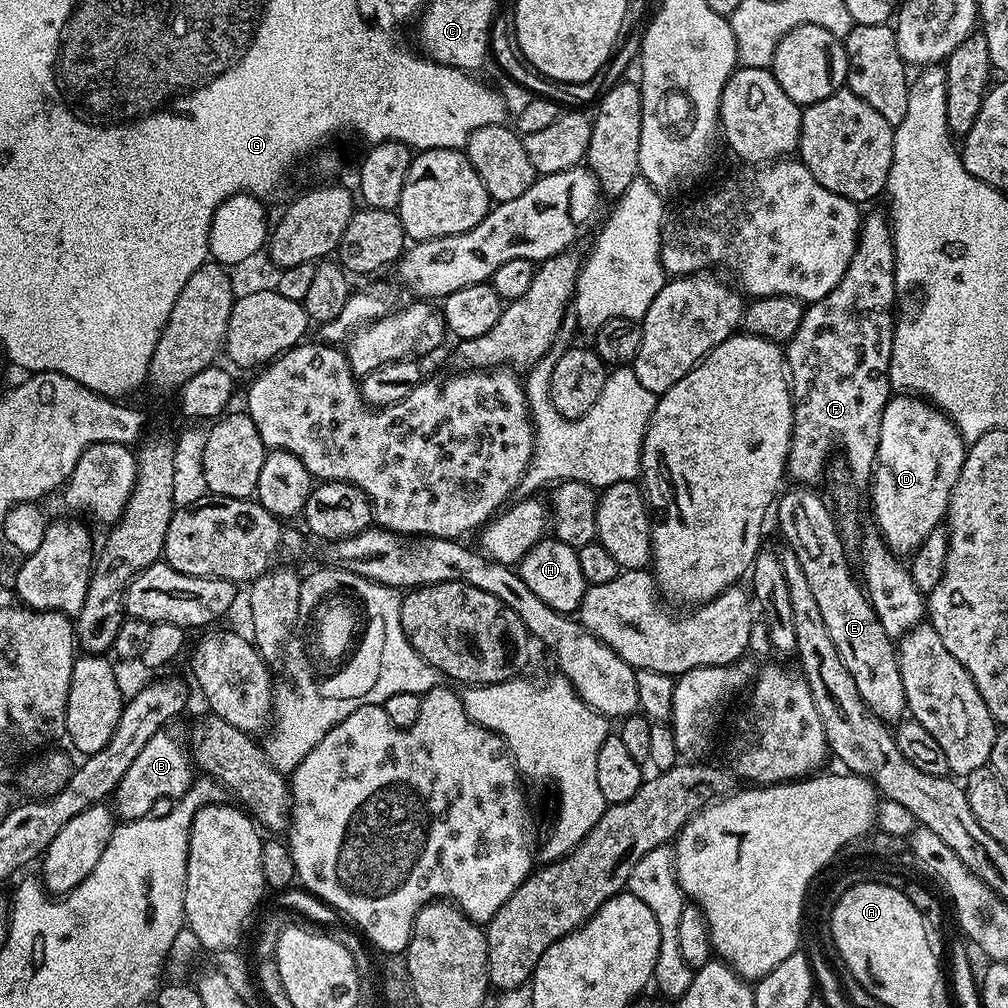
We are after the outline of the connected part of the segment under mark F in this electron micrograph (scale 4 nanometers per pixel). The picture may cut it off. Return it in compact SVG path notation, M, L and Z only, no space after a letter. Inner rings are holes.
M872 212L869 216L867 213L863 217L860 241L856 244L854 258L850 258L846 274L842 274L842 282L838 282L826 298L813 300L805 307L802 322L798 330L794 330L794 338L786 345L786 367L792 389L792 437L786 476L800 486L816 486L819 480L825 479L835 444L844 451L843 463L848 465L849 474L857 485L867 485L876 467L882 414L894 392L888 371L894 327L892 303L898 295L892 226L889 217L881 212Z

